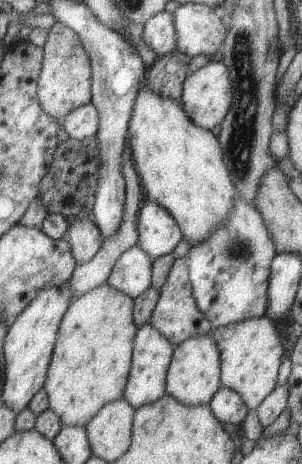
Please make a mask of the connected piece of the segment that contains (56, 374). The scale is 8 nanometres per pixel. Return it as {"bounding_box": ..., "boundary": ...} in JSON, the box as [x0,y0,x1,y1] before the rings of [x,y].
{"bounding_box":[43,282,137,428],"boundary":[[[106,282],[88,293],[83,293],[82,297],[77,297],[66,310],[43,387],[48,395],[50,409],[58,415],[62,425],[86,428],[104,405],[124,398],[124,388],[132,363],[134,336],[137,332],[133,318],[134,301],[135,299],[110,287]]]}

